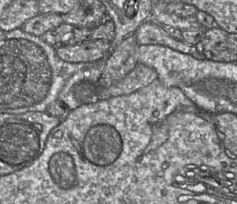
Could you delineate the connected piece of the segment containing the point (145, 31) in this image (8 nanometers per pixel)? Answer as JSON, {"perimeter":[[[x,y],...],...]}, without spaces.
{"perimeter":[[[153,19],[141,24],[134,35],[138,45],[161,45],[181,53],[191,55],[197,59],[204,58],[199,46],[191,46],[183,41],[174,39],[166,34],[162,30],[162,27]]]}

